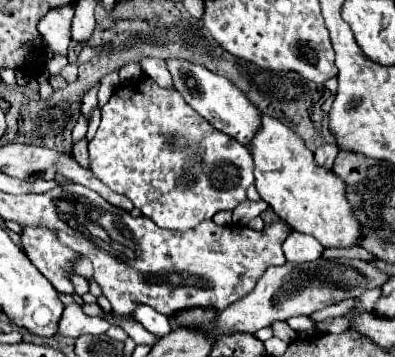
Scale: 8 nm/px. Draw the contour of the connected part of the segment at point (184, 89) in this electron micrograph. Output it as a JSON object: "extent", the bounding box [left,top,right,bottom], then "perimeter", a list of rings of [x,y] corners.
{"extent":[166,59,262,145],"perimeter":[[[170,59],[166,63],[174,77],[174,87],[182,93],[186,103],[200,117],[204,117],[214,129],[220,129],[222,133],[230,135],[232,139],[236,139],[242,145],[248,145],[252,141],[252,137],[262,127],[262,113],[238,87],[234,87],[230,81],[226,81],[226,77],[206,71],[206,67],[202,67],[202,65],[194,65],[194,63],[180,61],[180,59]]]}

